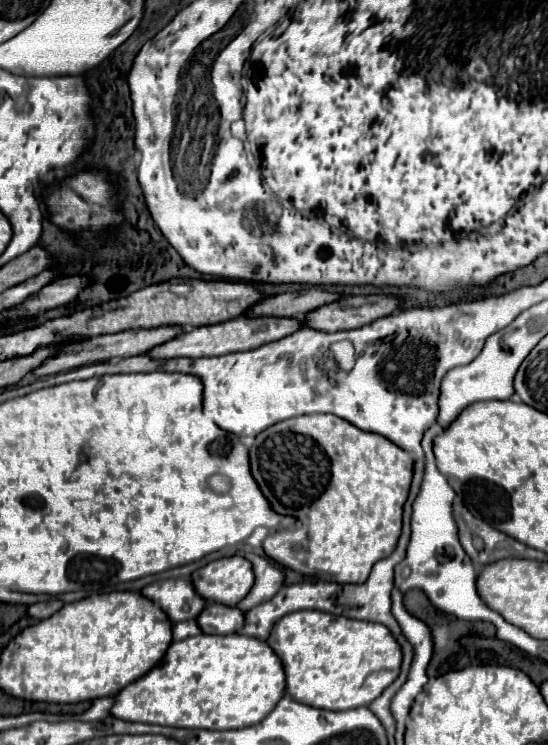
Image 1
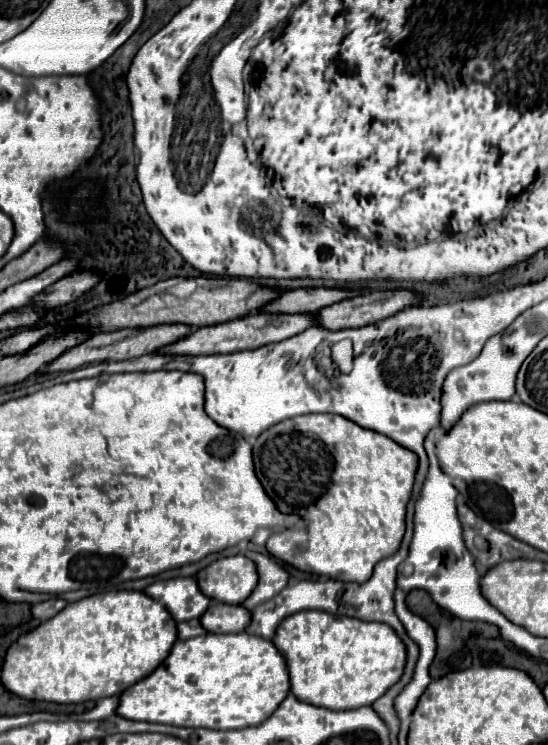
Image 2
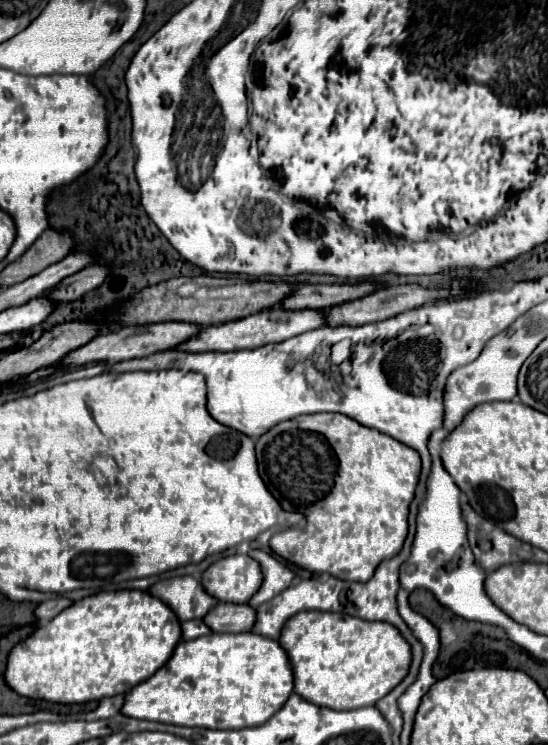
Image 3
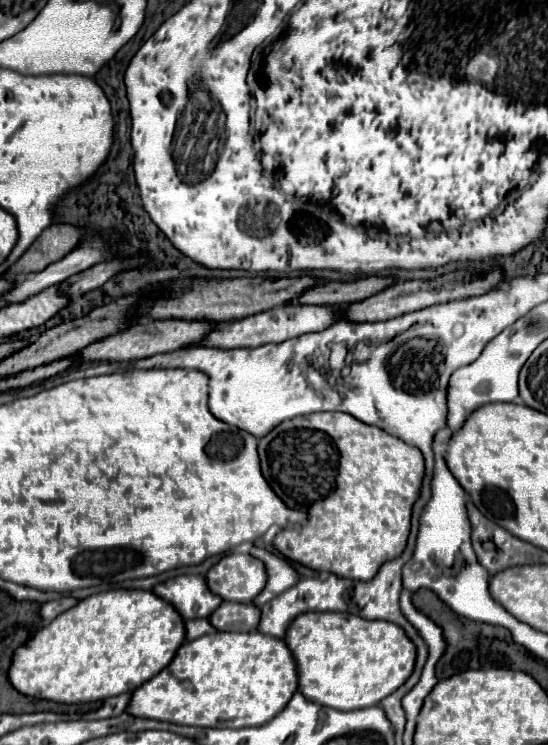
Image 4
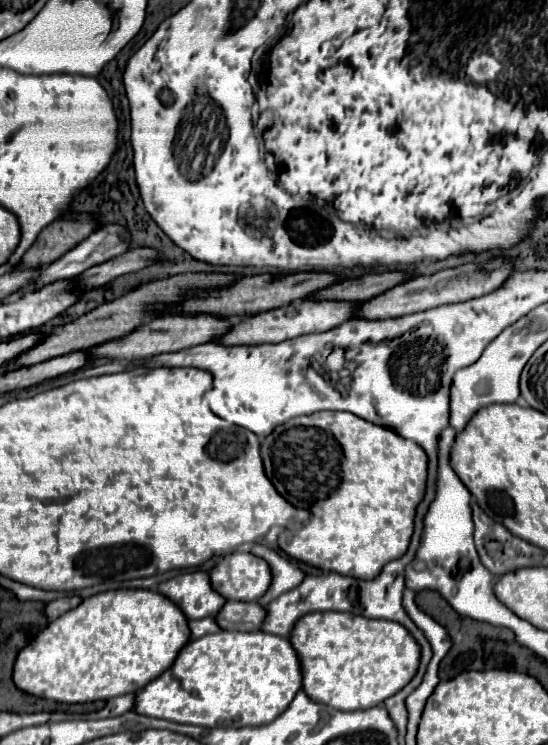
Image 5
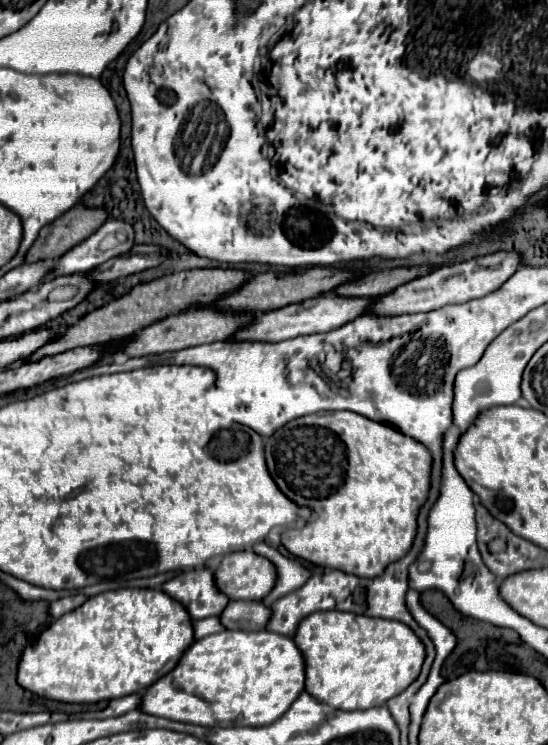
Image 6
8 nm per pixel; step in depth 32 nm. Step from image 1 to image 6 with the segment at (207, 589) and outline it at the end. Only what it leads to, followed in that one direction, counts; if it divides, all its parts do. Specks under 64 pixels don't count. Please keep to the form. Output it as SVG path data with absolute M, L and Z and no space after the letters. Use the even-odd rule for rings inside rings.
M252 550L246 552L232 552L222 558L220 566L214 570L214 584L216 588L226 594L230 600L262 600L276 582L276 568L264 556L254 554Z

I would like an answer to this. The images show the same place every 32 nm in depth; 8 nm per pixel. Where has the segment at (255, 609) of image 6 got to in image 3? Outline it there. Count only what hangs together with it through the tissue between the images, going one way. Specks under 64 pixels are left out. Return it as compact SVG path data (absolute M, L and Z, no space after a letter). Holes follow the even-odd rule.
M218 602L208 616L204 616L204 624L212 632L248 632L254 626L256 612L248 604L224 604Z

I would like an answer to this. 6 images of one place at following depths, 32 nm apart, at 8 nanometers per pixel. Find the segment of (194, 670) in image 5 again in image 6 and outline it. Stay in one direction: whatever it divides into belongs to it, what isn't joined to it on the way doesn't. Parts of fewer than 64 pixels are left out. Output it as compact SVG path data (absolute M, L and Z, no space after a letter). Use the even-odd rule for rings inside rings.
M222 630L220 634L210 634L190 644L176 668L150 684L142 694L140 712L198 726L266 726L272 724L272 720L278 720L278 716L282 716L292 706L302 690L304 658L292 638L268 630Z

